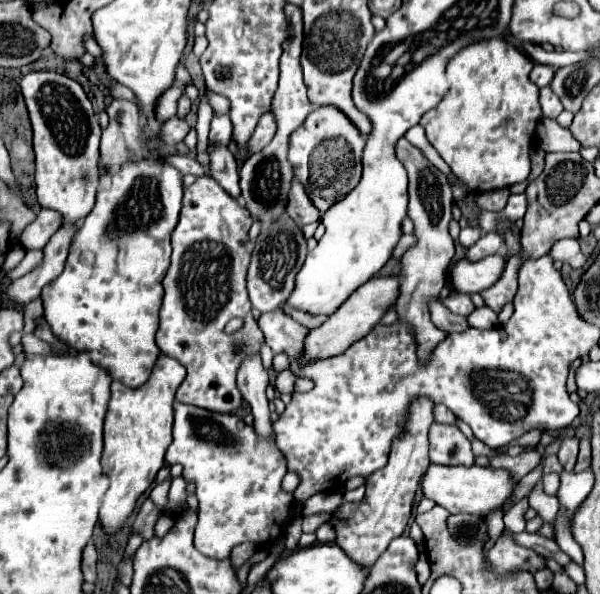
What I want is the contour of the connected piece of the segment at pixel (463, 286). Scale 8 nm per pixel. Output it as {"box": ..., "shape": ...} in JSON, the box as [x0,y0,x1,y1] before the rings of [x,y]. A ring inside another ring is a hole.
{"box":[448,255,504,293],"shape":[[[490,255],[480,261],[460,259],[448,267],[448,285],[452,291],[480,293],[500,279],[504,263],[502,255]]]}

